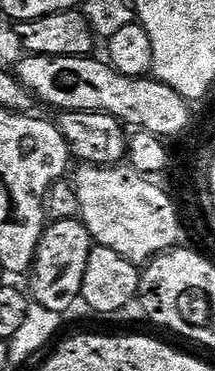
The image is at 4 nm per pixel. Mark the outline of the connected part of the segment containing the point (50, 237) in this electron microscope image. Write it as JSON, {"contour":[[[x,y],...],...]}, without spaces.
{"contour":[[[59,218],[51,222],[42,233],[38,255],[30,275],[31,296],[35,304],[50,311],[67,314],[81,298],[83,279],[94,240],[85,224],[77,218]]]}

